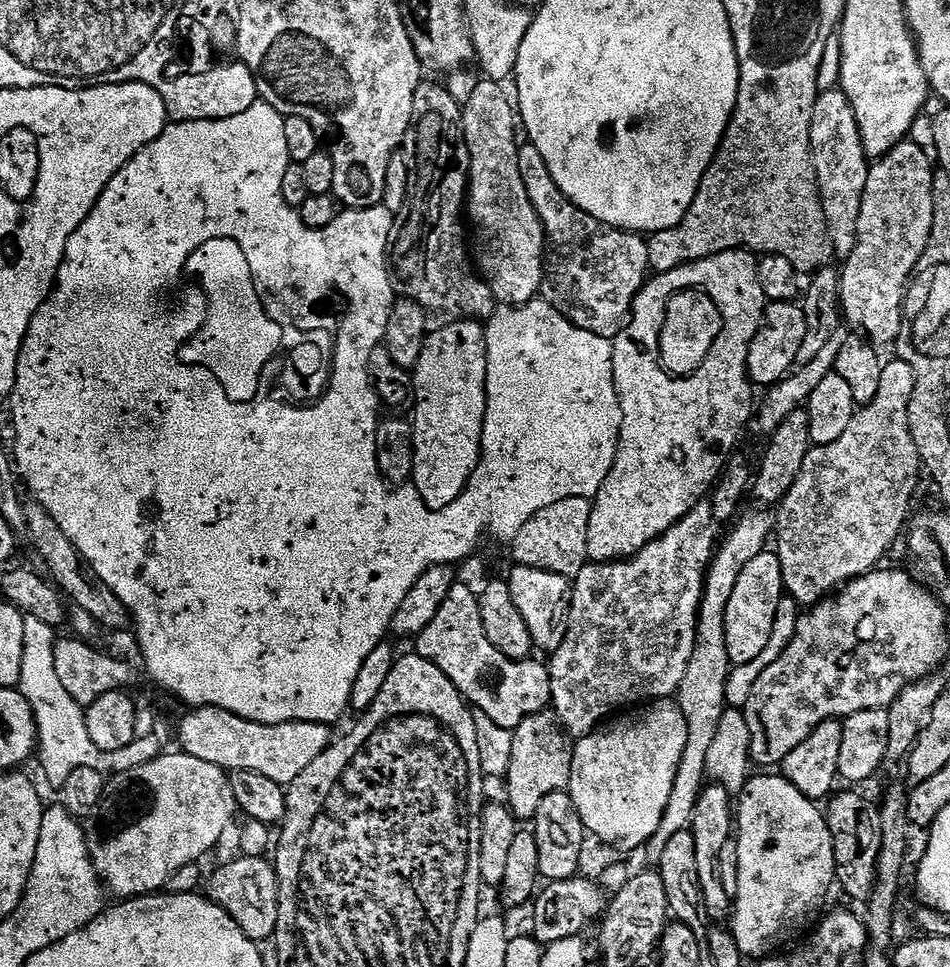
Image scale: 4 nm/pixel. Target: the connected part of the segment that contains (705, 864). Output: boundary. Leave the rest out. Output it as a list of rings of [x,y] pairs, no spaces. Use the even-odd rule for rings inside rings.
[[[718,782],[709,783],[705,787],[694,806],[690,830],[694,834],[694,851],[698,853],[698,882],[702,907],[713,921],[727,921],[730,916],[730,897],[726,890],[722,890],[720,877],[722,846],[726,846],[726,842],[734,836],[734,800],[727,788],[723,788]]]

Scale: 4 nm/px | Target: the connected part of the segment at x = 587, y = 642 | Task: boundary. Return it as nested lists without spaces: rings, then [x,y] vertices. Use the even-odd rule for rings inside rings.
[[[705,498],[699,500],[677,524],[670,526],[666,534],[647,544],[637,556],[614,560],[611,564],[589,562],[576,575],[566,638],[562,638],[562,646],[551,653],[552,664],[547,665],[552,679],[551,707],[569,737],[589,736],[621,710],[672,698],[679,693],[682,678],[686,678],[686,666],[690,666],[694,654],[704,578],[718,548],[716,531],[718,525],[712,516],[712,502]]]

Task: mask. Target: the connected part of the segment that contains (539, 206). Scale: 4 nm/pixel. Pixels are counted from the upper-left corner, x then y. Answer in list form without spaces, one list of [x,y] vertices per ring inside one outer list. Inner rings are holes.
[[[530,142],[520,144],[518,174],[522,174],[526,194],[530,194],[530,202],[544,227],[546,259],[544,281],[540,287],[542,299],[554,306],[554,310],[561,312],[574,326],[590,330],[590,334],[615,338],[632,311],[632,303],[638,290],[650,276],[647,239],[634,232],[625,232],[623,228],[612,228],[608,224],[598,222],[574,202],[570,202],[570,198],[562,194],[558,182],[554,182],[554,174],[550,174],[546,158],[542,158],[542,153]]]

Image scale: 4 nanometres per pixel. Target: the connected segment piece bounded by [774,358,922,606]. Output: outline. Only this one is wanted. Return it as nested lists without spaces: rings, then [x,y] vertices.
[[[893,358],[890,362],[888,360],[881,370],[878,394],[875,395],[872,403],[863,405],[857,411],[856,416],[850,422],[850,426],[846,426],[846,431],[842,434],[842,438],[838,438],[838,442],[818,444],[810,448],[802,464],[802,470],[798,473],[797,481],[794,482],[789,492],[786,493],[784,500],[779,505],[778,511],[780,513],[775,513],[774,516],[774,551],[780,557],[784,591],[789,597],[795,599],[800,606],[818,604],[829,594],[835,593],[837,590],[843,588],[851,580],[856,580],[860,576],[866,575],[867,572],[873,571],[881,563],[879,560],[891,550],[892,543],[899,536],[901,539],[902,533],[909,523],[908,511],[912,508],[912,495],[915,494],[916,487],[920,484],[920,476],[922,480],[920,455],[914,446],[914,438],[910,438],[910,394],[914,394],[915,381],[914,370],[905,360],[899,358]]]

